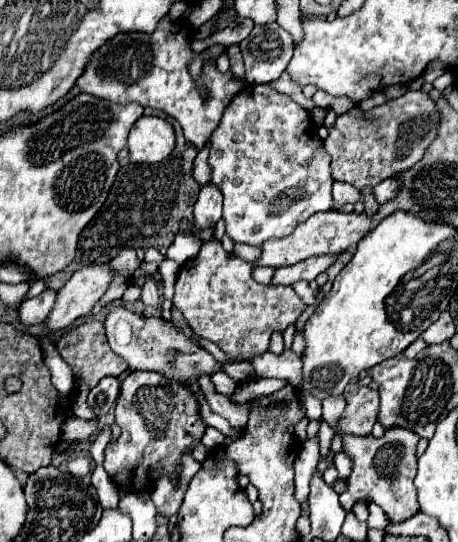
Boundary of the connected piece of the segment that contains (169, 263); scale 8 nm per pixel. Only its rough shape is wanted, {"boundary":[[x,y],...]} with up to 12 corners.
{"boundary":[[164,257],[158,271],[164,279],[164,299],[174,293],[180,263]]}

